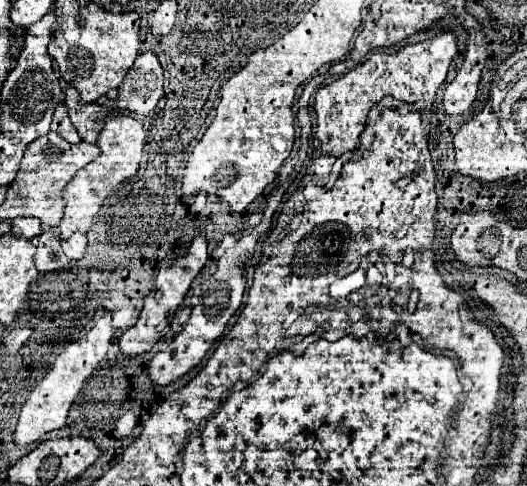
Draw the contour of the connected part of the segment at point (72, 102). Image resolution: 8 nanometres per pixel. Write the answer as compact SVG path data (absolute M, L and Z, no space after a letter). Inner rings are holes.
M72 86L66 88L64 104L68 106L70 120L72 120L74 128L78 130L78 134L82 136L82 140L90 142L90 144L96 142L98 134L104 126L104 120L108 116L108 108L100 106L100 104L80 104L78 92Z

